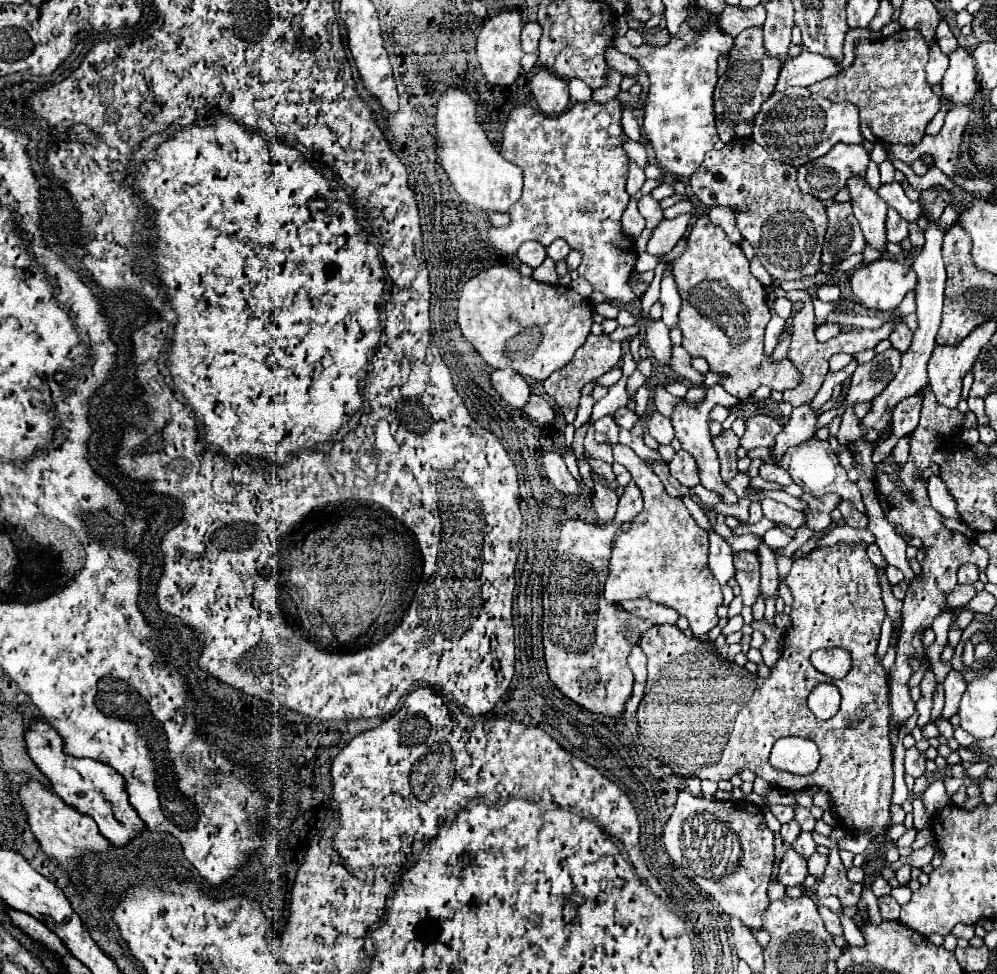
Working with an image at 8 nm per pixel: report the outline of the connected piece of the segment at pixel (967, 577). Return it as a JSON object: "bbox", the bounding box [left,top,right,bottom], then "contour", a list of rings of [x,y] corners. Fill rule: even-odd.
{"bbox":[959,564,979,584],"contour":[[[965,564],[959,570],[959,584],[975,584],[979,580],[979,570],[973,564]]]}

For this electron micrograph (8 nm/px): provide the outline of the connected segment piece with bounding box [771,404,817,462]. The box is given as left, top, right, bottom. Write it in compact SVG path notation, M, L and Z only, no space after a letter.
M809 404L793 408L789 420L783 426L783 432L777 434L775 446L771 448L771 462L779 462L781 456L785 456L787 448L813 438L815 424L817 424L817 414L809 408Z

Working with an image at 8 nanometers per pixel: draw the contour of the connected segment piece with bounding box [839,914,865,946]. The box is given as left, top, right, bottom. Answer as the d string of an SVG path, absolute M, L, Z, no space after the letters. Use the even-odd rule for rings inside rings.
M839 914L839 918L841 918L841 926L843 926L843 936L845 936L845 940L847 940L849 944L853 944L853 946L863 946L863 944L865 944L863 934L861 934L861 930L857 928L857 924L853 922L853 918L849 918L849 916L845 916L845 914Z

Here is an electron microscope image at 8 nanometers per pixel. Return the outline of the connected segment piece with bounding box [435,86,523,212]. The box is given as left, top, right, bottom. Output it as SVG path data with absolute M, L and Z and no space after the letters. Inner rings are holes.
M449 86L441 94L437 102L435 128L439 162L463 202L469 202L483 212L507 212L521 198L521 168L517 168L517 164L513 162L507 162L489 142L483 126L477 120L477 104L463 88Z

